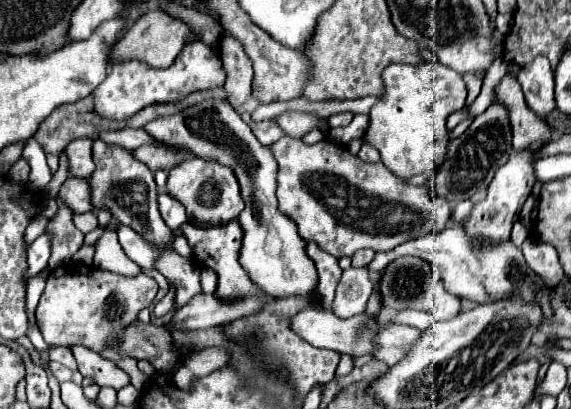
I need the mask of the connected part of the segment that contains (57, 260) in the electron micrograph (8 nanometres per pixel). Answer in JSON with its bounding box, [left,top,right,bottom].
[47,206,85,266]

